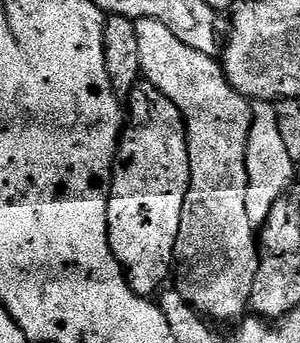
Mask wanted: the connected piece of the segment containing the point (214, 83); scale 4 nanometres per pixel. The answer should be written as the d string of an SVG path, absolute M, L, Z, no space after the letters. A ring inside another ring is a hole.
M137 18L135 19L135 24L136 31L138 32L138 53L142 60L140 73L151 86L158 88L158 92L162 92L162 96L166 96L166 100L170 100L173 105L180 110L180 117L184 119L184 128L188 131L190 184L186 192L186 200L184 201L184 208L182 210L182 224L180 225L178 240L176 241L176 253L174 255L174 288L199 312L199 314L203 314L205 318L211 320L213 323L224 324L220 322L228 322L227 324L232 324L245 317L246 311L249 309L252 301L252 289L254 288L254 276L258 272L258 260L260 259L258 234L254 229L254 224L250 220L250 212L246 212L246 188L248 187L246 154L248 152L250 124L252 123L252 106L250 105L249 99L241 96L238 91L231 86L228 82L228 77L224 75L223 65L221 65L213 55L203 54L194 48L189 48L187 44L182 44L182 40L178 40L178 36L174 36L174 32L170 32L170 28L166 28L166 24L162 24L153 18Z

